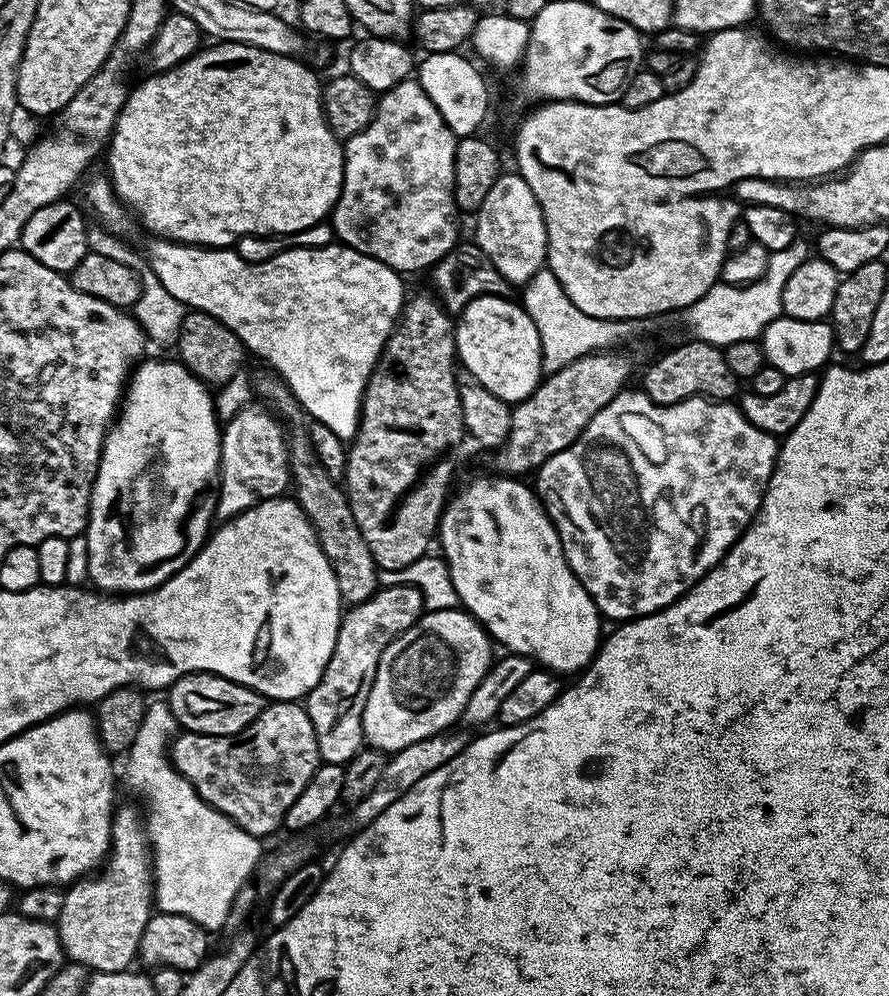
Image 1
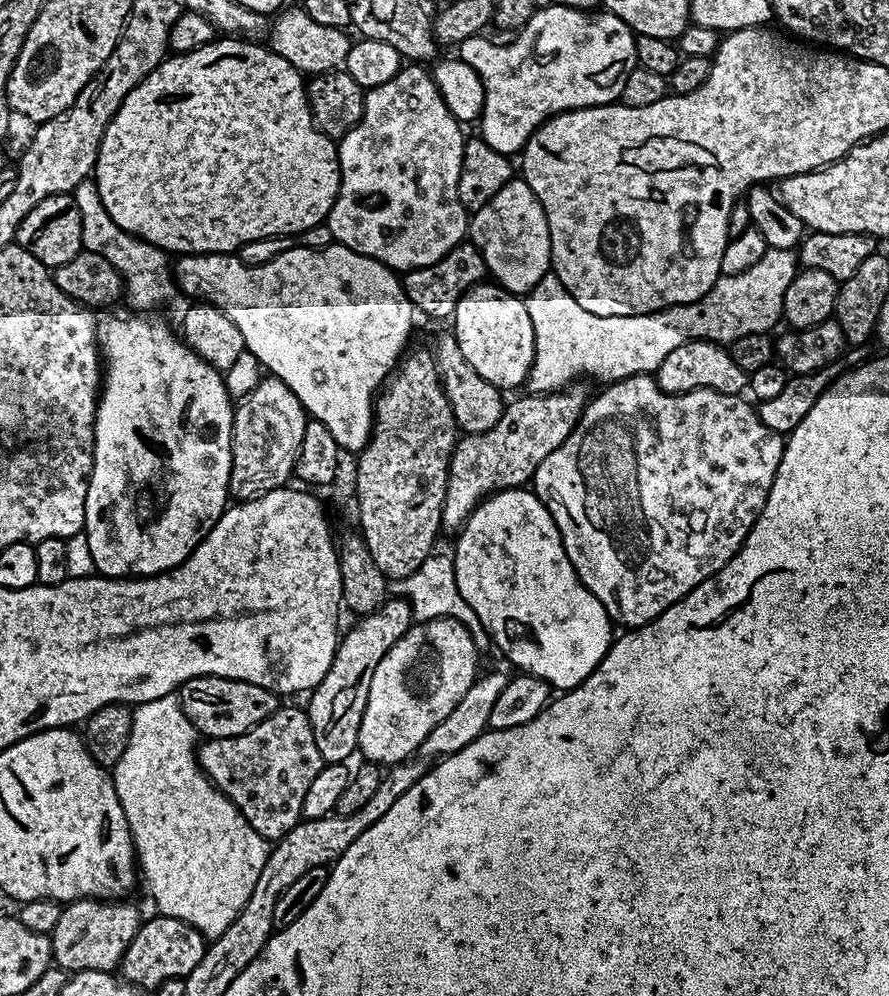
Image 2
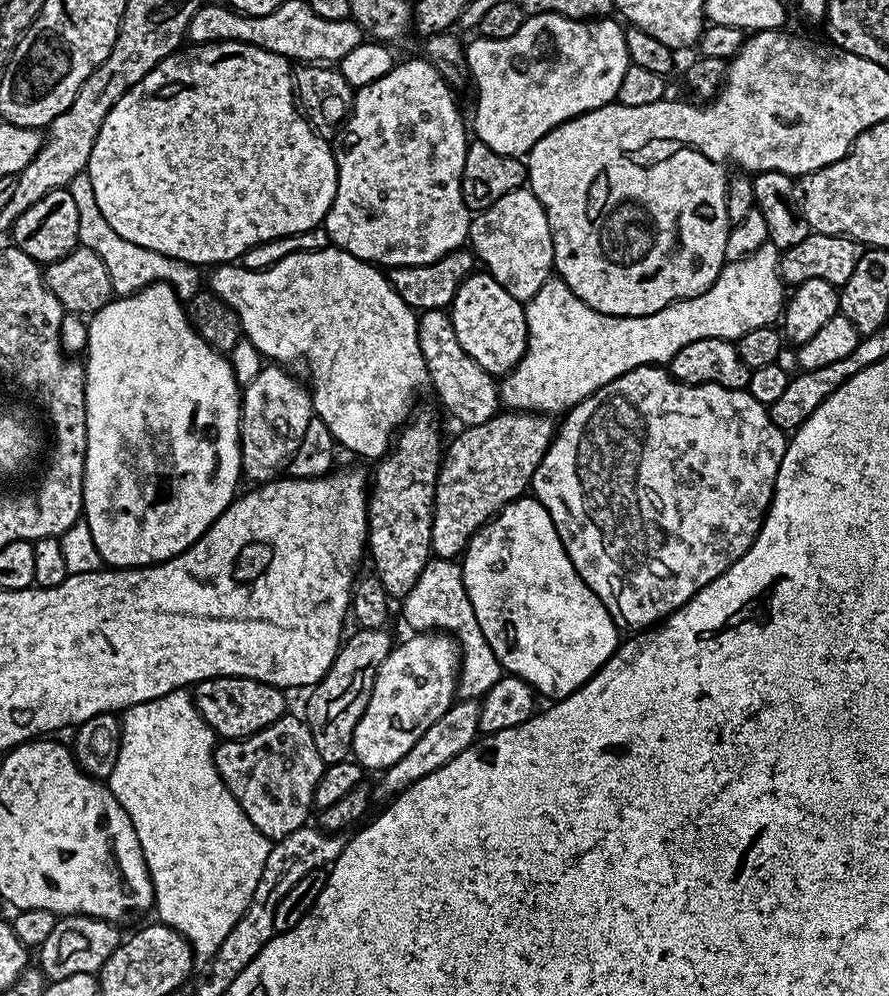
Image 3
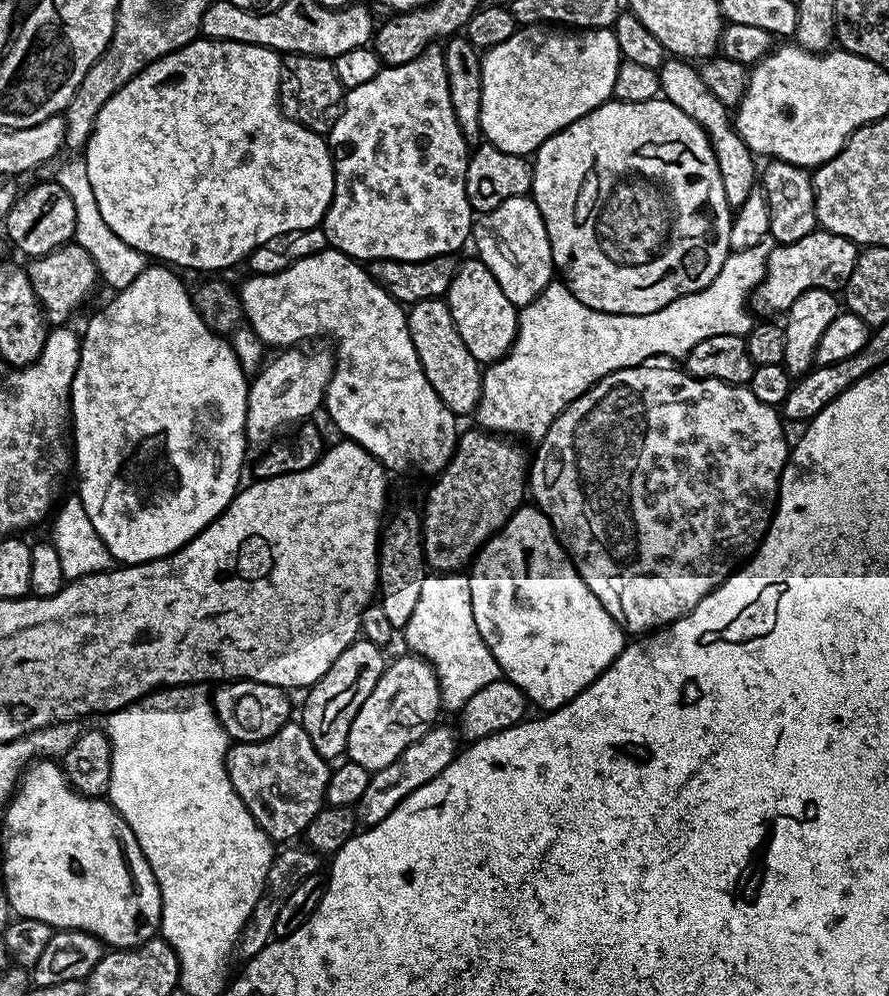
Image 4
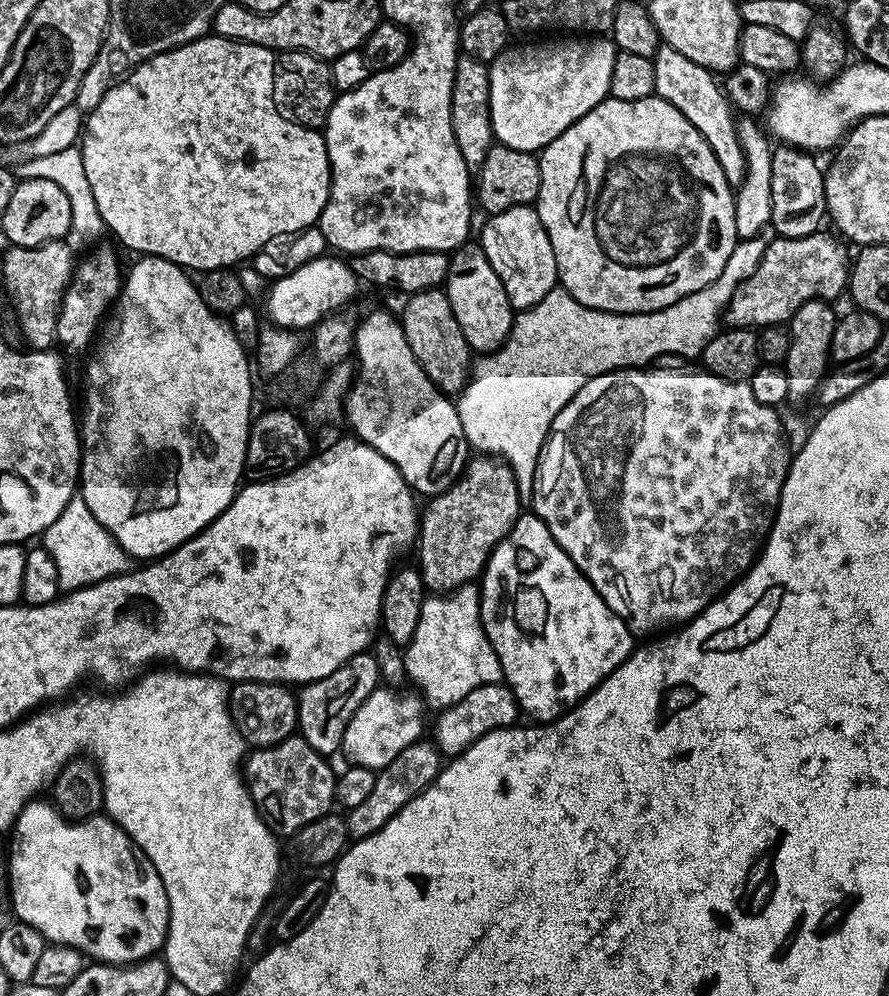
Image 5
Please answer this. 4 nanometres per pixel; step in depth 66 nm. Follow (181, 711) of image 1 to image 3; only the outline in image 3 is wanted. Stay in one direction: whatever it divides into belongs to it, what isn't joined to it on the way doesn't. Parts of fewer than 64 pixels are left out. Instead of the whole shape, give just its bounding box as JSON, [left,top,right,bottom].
[194,676,286,740]

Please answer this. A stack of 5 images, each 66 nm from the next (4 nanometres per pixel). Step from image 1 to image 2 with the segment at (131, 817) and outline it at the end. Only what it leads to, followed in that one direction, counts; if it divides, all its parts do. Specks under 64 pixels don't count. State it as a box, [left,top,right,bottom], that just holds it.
[52,898,142,973]

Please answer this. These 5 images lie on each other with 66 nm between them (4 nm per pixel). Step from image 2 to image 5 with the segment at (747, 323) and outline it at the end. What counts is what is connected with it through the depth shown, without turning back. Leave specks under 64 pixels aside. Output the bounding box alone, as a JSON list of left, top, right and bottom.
[455,226,773,501]

